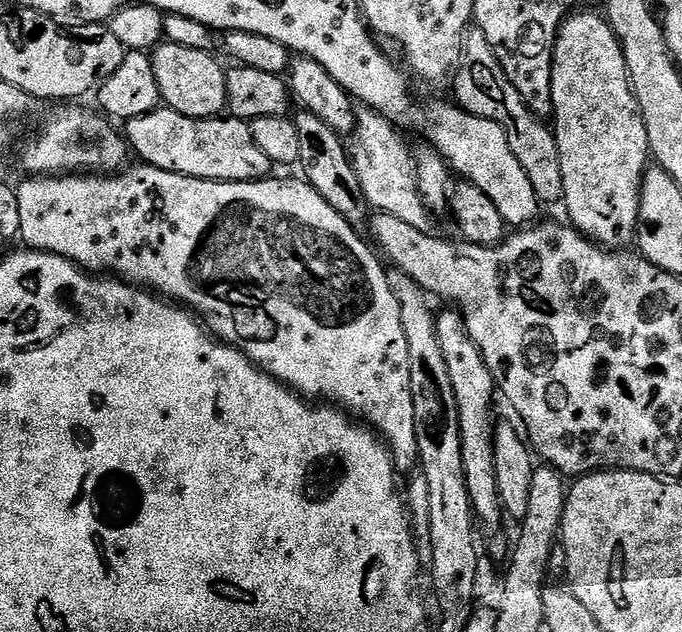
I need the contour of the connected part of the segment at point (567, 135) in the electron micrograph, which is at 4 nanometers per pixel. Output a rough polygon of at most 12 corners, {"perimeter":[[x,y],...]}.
{"perimeter":[[578,10],[552,50],[571,227],[631,245],[648,131],[624,51]]}

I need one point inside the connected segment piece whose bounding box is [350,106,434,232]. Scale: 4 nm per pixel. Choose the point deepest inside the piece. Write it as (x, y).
(384, 163)

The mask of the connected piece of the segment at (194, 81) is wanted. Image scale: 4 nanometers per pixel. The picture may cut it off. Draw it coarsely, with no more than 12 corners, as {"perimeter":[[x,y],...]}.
{"perimeter":[[151,49],[160,99],[186,118],[227,109],[226,68],[208,50]]}

